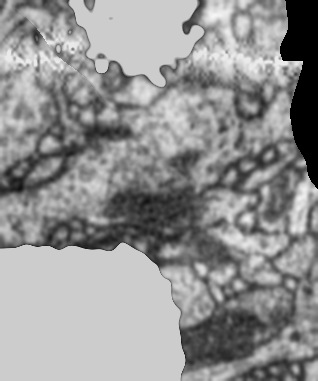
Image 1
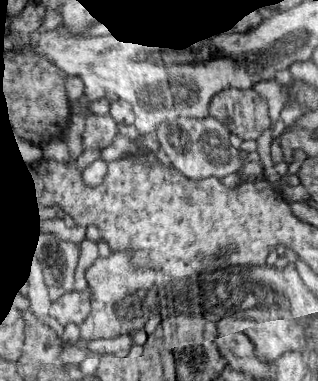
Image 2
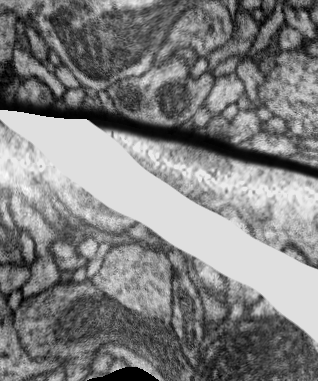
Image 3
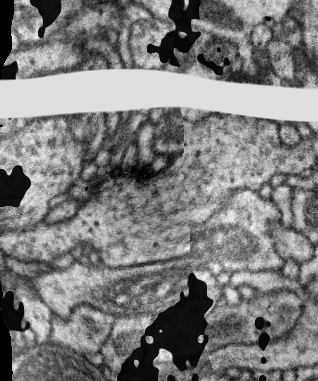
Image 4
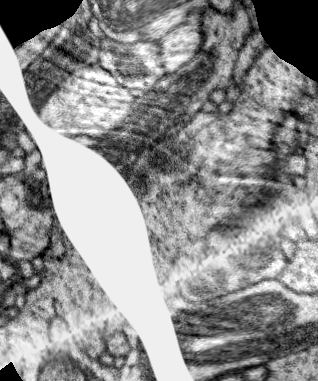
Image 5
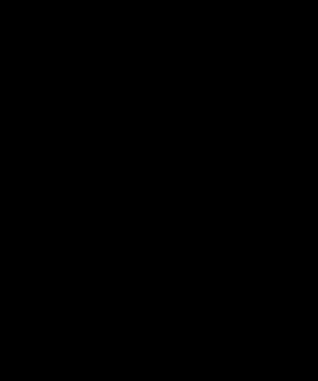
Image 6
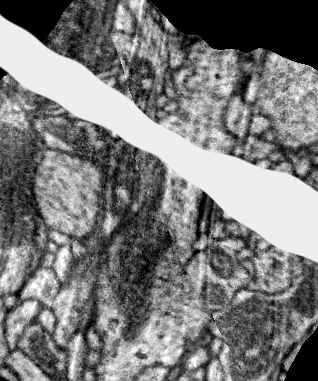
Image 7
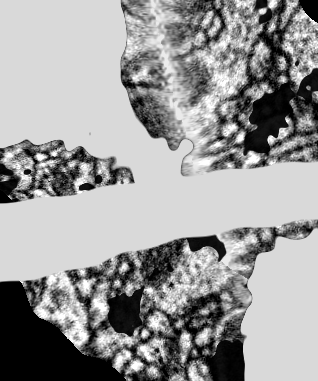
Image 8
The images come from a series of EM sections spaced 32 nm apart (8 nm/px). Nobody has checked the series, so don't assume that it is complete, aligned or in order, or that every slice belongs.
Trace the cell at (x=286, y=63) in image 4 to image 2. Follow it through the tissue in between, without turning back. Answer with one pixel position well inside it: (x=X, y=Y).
(x=100, y=130)

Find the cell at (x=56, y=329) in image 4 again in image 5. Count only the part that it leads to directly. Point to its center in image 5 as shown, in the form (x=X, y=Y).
(x=184, y=43)

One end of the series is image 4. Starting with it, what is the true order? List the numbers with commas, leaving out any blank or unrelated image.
4, 2, 5, 1, 7, 3, 8

